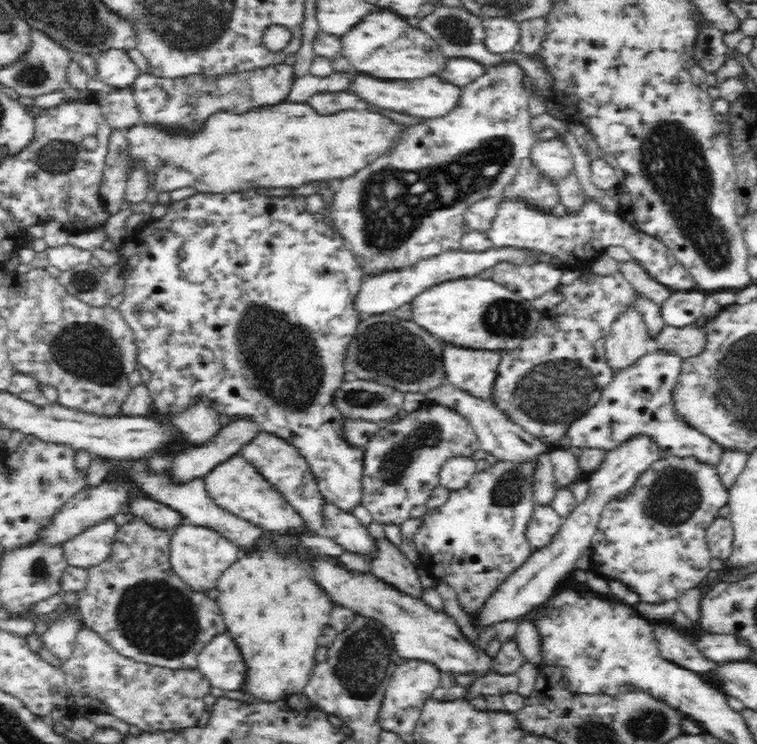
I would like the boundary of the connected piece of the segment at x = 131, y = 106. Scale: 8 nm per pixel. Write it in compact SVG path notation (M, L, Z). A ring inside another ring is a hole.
M131 87L113 89L100 98L100 106L112 128L122 131L142 122L132 91Z

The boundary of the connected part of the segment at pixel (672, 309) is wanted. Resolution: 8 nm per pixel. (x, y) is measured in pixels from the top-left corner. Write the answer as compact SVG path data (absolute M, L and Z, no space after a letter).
M699 289L675 290L660 305L660 314L666 325L682 328L694 324L700 316L706 293Z

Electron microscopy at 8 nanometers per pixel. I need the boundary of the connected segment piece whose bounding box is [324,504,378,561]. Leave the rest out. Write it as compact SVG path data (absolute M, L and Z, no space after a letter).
M336 505L324 506L324 526L326 535L336 541L346 552L360 554L368 561L378 554L376 538L370 535L352 512L348 513Z

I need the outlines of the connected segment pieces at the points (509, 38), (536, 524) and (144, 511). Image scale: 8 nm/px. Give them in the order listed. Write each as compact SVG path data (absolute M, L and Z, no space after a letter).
M481 17L484 25L484 44L492 54L516 51L519 23L506 17Z
M552 504L535 505L535 511L527 528L527 537L534 550L545 547L552 542L560 530L564 517L556 513Z
M133 496L129 502L130 513L140 515L144 520L160 530L170 530L184 523L184 515L179 510L168 506L163 502L146 496Z

